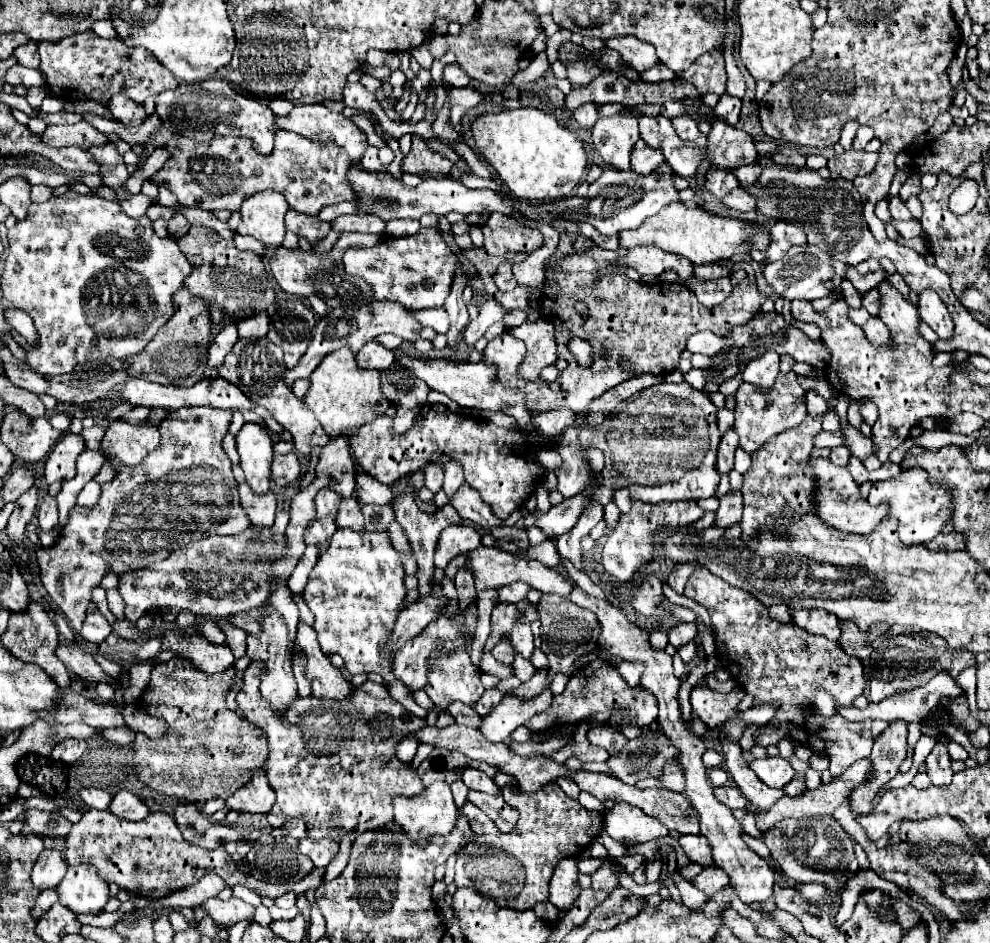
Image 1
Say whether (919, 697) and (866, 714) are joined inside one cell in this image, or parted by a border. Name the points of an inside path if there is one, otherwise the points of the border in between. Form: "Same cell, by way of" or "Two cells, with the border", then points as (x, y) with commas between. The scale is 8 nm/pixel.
Same cell, by way of (894, 709)

